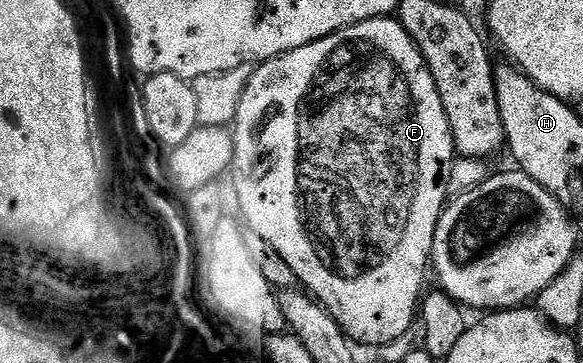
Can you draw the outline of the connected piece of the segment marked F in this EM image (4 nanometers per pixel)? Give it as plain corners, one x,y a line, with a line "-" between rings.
392,16
371,18
259,63
253,69
252,79
248,81
246,92
242,92
242,100
236,109
232,143
234,156
230,179
236,185
236,198
245,218
243,221
246,224
248,221
251,233
262,236
262,240
266,240
270,248
286,260
297,283
327,310
353,343
388,346
398,341
411,328
412,321
415,323
418,318
418,307
425,289
424,273
429,273
432,261
434,232
444,207
450,201
450,172
458,157
454,136
450,132
450,120
446,120
446,108
442,108
442,96
438,96
434,76
430,76
430,68
406,28
402,28
400,21

